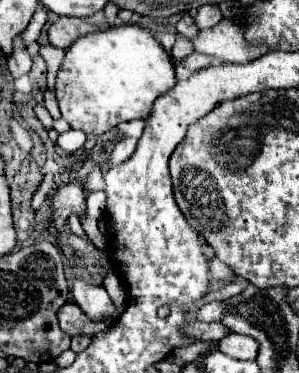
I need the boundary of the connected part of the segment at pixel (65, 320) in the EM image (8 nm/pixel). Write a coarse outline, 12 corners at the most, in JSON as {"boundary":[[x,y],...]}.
{"boundary":[[66,302],[58,312],[60,328],[70,336],[96,334],[106,324],[88,322],[88,316]]}

